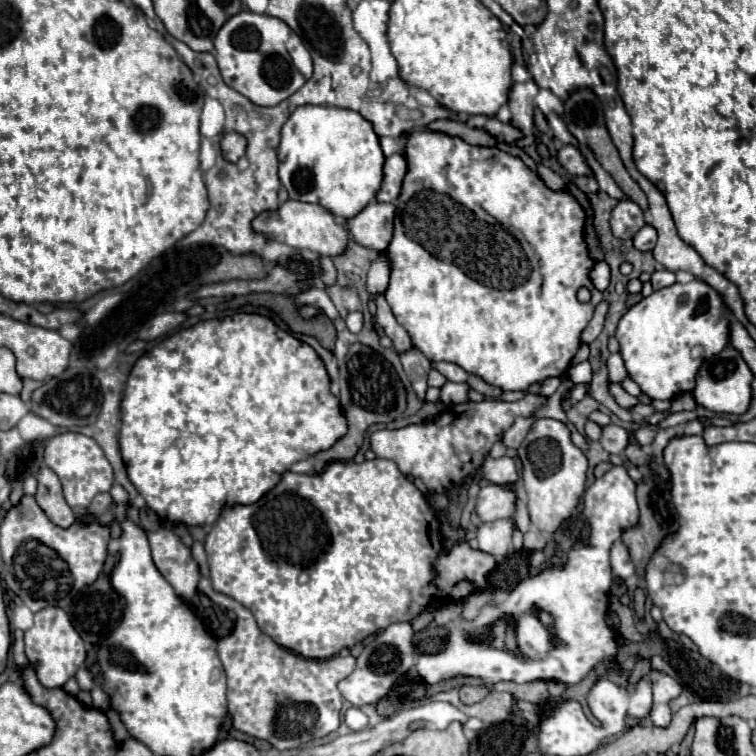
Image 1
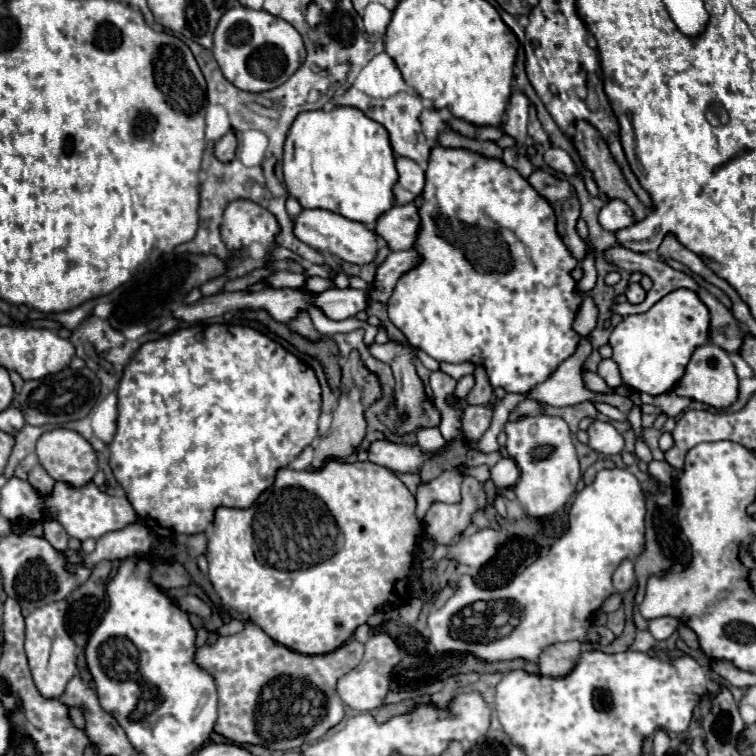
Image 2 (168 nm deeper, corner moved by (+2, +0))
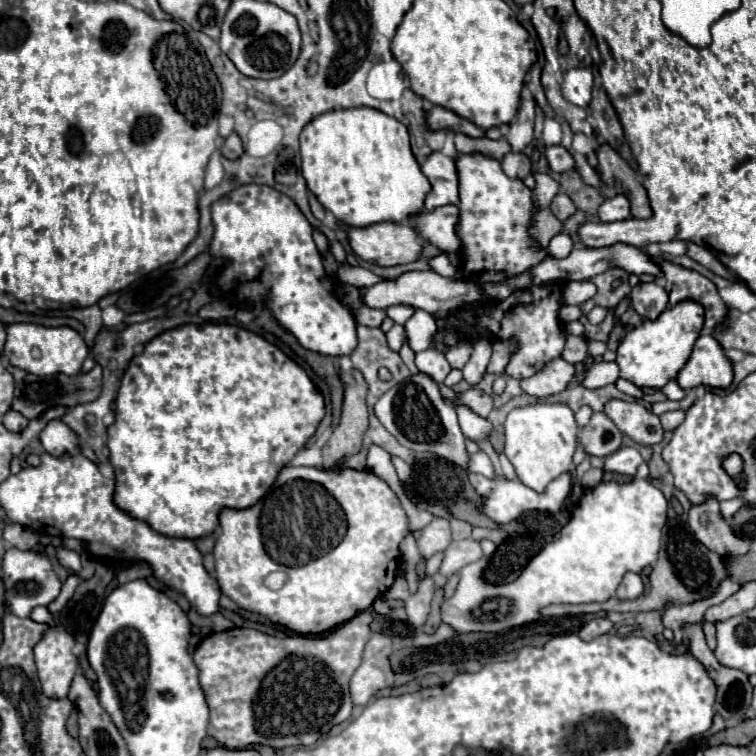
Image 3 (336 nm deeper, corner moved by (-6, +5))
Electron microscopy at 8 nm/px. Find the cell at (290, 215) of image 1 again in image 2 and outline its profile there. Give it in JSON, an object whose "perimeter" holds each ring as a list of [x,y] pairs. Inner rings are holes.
{"perimeter":[[[302,209],[298,217],[294,217],[294,235],[308,247],[316,251],[330,251],[332,255],[340,257],[346,263],[366,265],[376,255],[376,235],[374,231],[366,229],[366,225],[358,221],[350,221],[338,213],[326,211],[326,209]]]}

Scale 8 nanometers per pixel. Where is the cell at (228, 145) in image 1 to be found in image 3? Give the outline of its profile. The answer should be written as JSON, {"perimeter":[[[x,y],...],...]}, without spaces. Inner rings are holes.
{"perimeter":[[[230,134],[222,144],[222,156],[230,158],[230,160],[236,160],[242,154],[244,154],[244,150],[242,150],[242,142],[240,142],[238,134]]]}

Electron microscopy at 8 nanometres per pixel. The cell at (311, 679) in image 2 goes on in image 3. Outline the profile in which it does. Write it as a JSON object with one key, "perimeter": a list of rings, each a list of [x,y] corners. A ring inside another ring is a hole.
{"perimeter":[[[366,610],[324,636],[274,638],[250,628],[232,628],[206,636],[194,652],[194,664],[198,668],[200,688],[210,708],[208,736],[234,750],[242,750],[250,744],[264,744],[276,750],[316,744],[332,726],[348,720],[352,714],[348,682],[360,666],[362,650],[370,638],[370,622],[372,616]]]}

